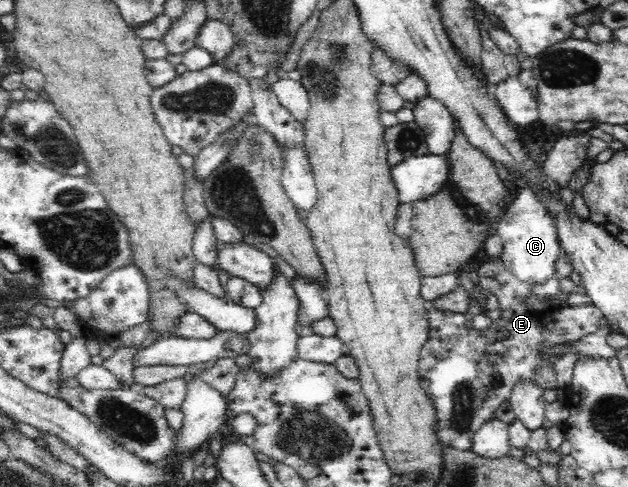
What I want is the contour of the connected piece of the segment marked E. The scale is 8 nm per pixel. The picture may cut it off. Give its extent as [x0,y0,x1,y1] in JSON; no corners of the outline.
[418,262,610,451]

